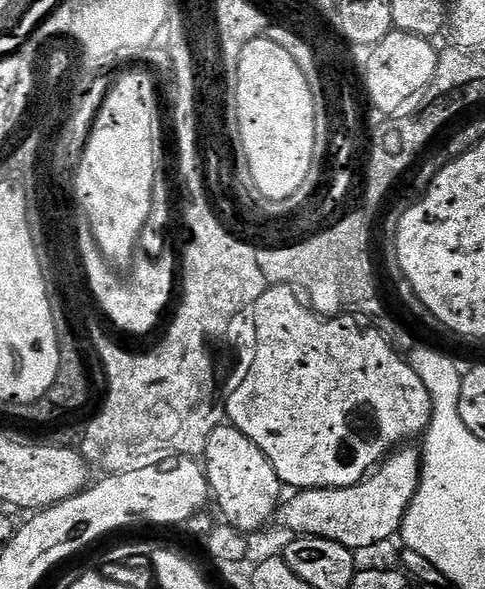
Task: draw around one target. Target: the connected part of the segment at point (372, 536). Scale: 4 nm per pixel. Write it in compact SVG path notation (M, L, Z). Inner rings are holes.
M402 445L386 456L365 479L351 487L331 491L304 491L285 500L280 507L280 520L294 537L311 535L328 541L336 541L361 553L365 547L386 543L397 536L402 522L412 505L412 497L418 492L422 476L422 456L414 445Z

